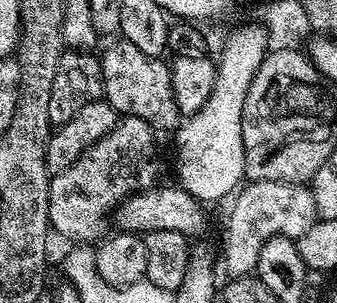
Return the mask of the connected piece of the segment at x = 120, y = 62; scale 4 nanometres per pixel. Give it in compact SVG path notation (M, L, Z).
M116 39L100 57L102 79L104 80L103 100L111 109L125 117L137 117L150 125L153 130L175 130L182 118L178 103L174 103L174 87L170 83L170 65L167 60L142 55L134 43Z

